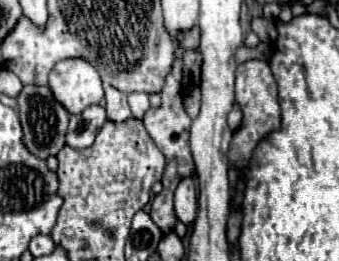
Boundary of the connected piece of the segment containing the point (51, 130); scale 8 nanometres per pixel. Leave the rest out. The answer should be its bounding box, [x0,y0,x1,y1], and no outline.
[16,84,70,160]

